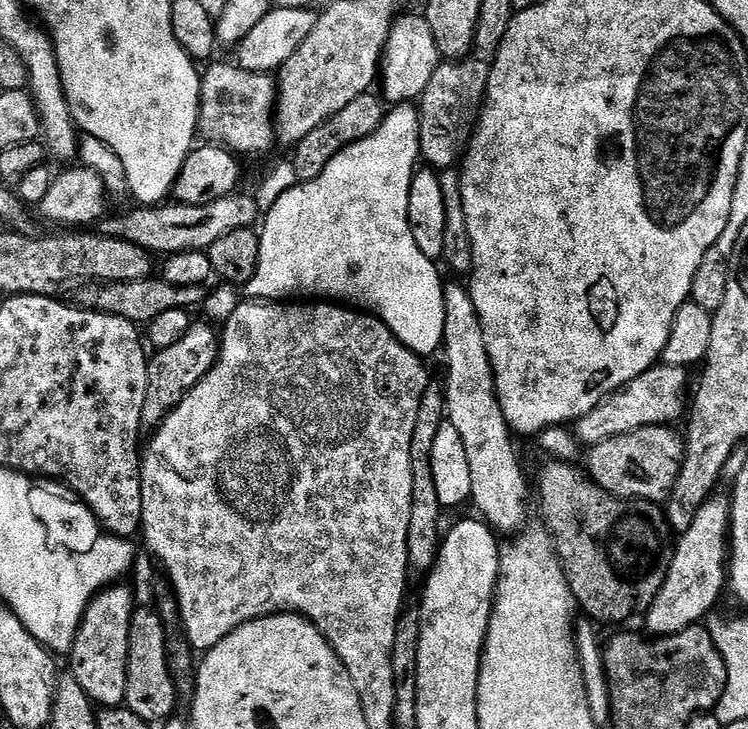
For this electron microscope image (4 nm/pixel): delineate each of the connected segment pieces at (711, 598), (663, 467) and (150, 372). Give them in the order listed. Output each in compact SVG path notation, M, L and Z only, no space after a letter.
M713 495L694 514L690 530L679 533L668 561L668 573L658 598L649 606L646 619L653 637L672 636L699 625L715 609L720 595L726 592L726 565L730 555L732 505L727 495Z
M655 424L591 445L587 475L593 484L619 500L667 501L684 465L685 437L672 426Z
M193 324L174 346L159 349L151 357L147 368L146 395L143 398L140 428L143 435L151 435L169 414L177 408L182 398L210 372L220 357L222 336L208 324Z

